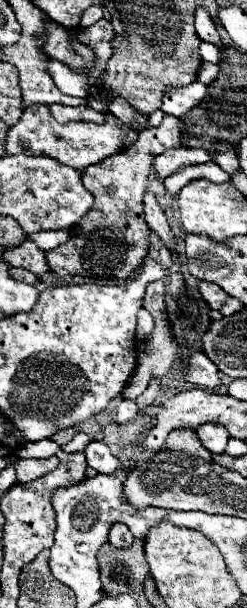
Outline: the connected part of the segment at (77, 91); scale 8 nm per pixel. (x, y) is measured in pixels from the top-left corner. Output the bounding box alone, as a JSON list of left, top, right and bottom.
[48,61,88,97]

